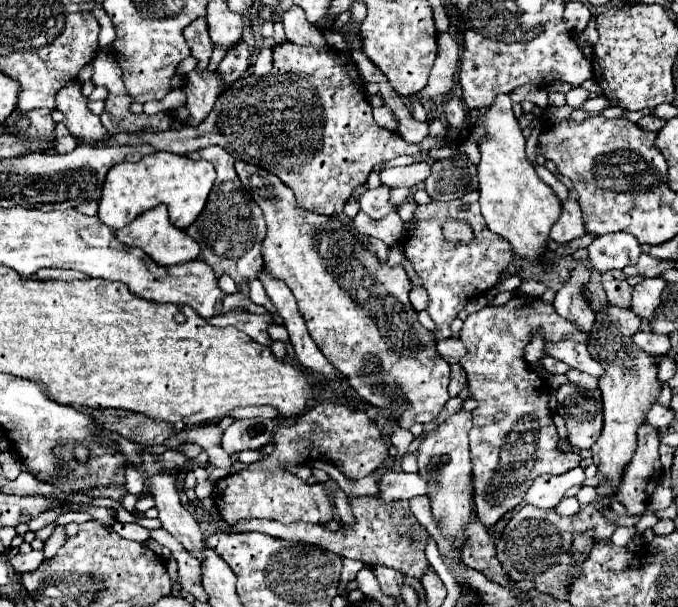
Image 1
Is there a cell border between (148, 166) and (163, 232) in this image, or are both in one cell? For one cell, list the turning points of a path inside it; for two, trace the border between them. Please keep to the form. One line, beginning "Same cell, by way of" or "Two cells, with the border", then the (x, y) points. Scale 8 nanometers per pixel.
Two cells, with the border (133, 221), (141, 213), (154, 209), (157, 205), (165, 204), (168, 209), (169, 221), (177, 229), (185, 230)

